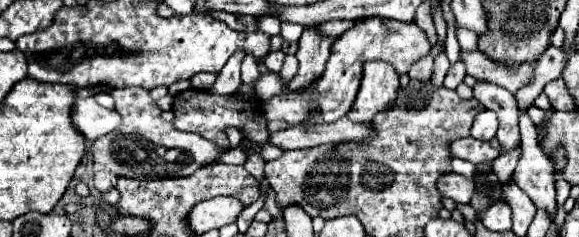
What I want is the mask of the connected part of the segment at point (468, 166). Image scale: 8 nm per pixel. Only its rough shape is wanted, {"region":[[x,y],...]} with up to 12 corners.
{"region":[[460,159],[451,165],[454,172],[474,178],[475,165]]}

